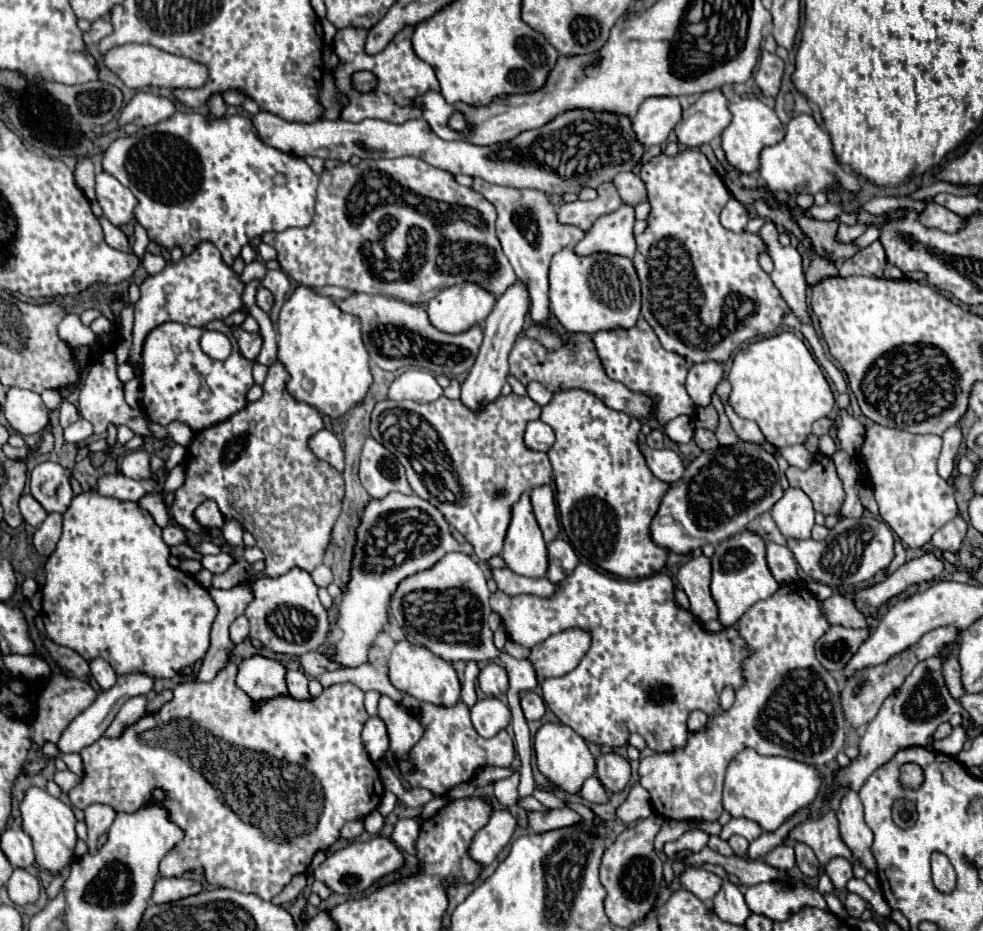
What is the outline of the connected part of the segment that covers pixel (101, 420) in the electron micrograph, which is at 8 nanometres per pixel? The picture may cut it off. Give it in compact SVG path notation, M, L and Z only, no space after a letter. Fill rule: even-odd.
M104 352L100 356L100 360L96 364L92 364L88 376L84 378L82 386L80 386L80 416L86 418L88 422L92 422L94 426L94 434L104 434L108 424L124 424L128 428L132 428L138 436L150 436L148 430L148 420L142 416L142 412L134 412L126 402L124 402L124 384L118 380L116 376L116 358L114 352Z

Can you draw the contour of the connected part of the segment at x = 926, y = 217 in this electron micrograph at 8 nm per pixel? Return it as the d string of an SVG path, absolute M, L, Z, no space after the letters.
M930 202L926 206L926 210L920 214L920 222L924 222L924 226L936 226L944 232L956 232L964 224L964 220L958 214L946 210L936 202Z

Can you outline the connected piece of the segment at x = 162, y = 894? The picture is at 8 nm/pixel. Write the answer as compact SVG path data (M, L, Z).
M158 878L156 886L154 886L152 902L164 904L164 902L172 902L172 900L200 894L202 890L204 890L204 886L196 880L190 880L190 878Z

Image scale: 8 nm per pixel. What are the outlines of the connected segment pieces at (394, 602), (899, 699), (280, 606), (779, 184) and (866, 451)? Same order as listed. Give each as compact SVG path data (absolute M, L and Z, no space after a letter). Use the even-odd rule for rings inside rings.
M462 552L446 554L432 568L404 578L390 598L390 614L406 632L406 638L428 648L446 662L476 660L498 662L498 650L488 626L490 590L478 562Z
M944 650L936 658L928 658L920 662L912 674L904 680L900 686L898 696L888 696L876 714L876 718L868 724L862 740L860 740L860 756L852 760L848 768L840 768L836 782L842 786L848 786L852 790L860 790L860 786L866 782L866 778L876 772L880 766L892 760L896 750L908 748L908 746L926 746L932 740L932 734L938 724L948 722L954 712L962 712L960 704L944 690L944 678L940 674L940 658L946 654Z
M292 568L280 578L264 578L252 584L254 600L246 608L250 620L250 636L258 638L266 650L278 654L306 654L318 650L330 630L328 614L318 600L318 586L306 570Z
M794 116L786 126L786 136L782 142L768 146L760 152L760 176L772 192L794 194L816 194L820 190L848 190L852 194L860 192L858 178L842 170L832 154L830 136L814 122L812 116Z
M880 424L866 426L862 456L866 460L864 464L874 498L880 506L880 516L910 548L922 548L930 542L936 530L958 514L952 486L936 472L940 446L940 436L908 434L904 430L886 428Z

